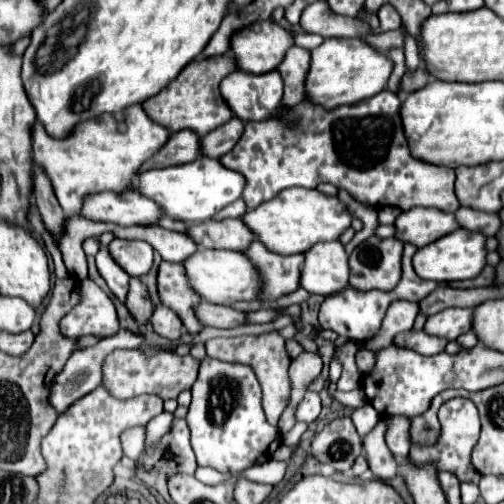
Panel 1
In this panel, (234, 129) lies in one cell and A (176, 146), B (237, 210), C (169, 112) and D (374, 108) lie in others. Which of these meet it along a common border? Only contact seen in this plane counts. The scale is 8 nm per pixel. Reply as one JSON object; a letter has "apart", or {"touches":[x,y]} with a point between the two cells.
{"A":{"touches":[201,146]},"B":"apart","C":{"touches":[217,127]},"D":{"touches":[235,144]}}

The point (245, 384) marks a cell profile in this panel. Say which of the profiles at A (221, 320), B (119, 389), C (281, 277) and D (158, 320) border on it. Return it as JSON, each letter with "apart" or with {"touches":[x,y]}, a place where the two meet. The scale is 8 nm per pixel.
{"A":"apart","B":{"touches":[196,375]},"C":"apart","D":"apart"}

